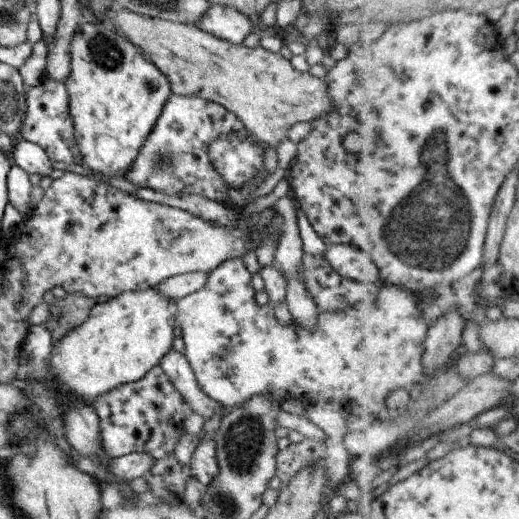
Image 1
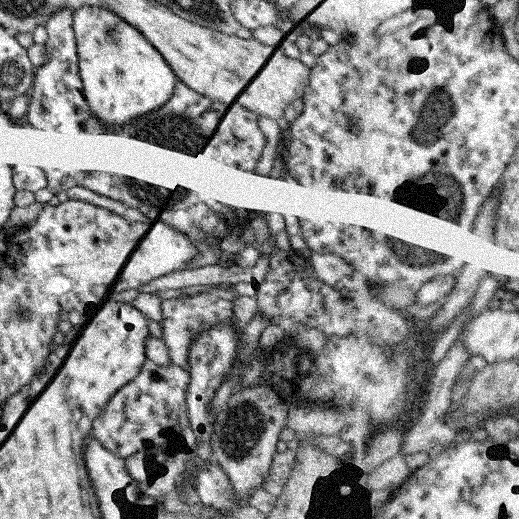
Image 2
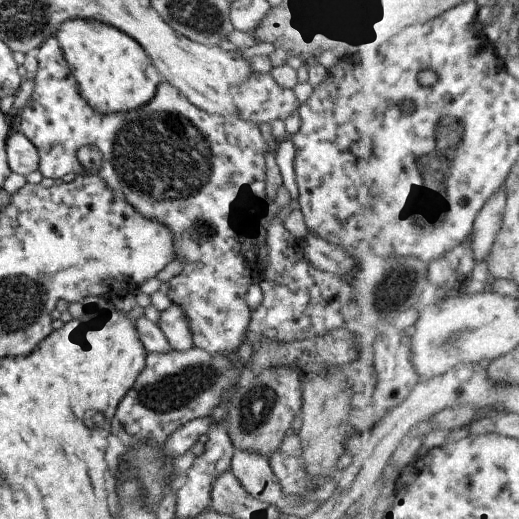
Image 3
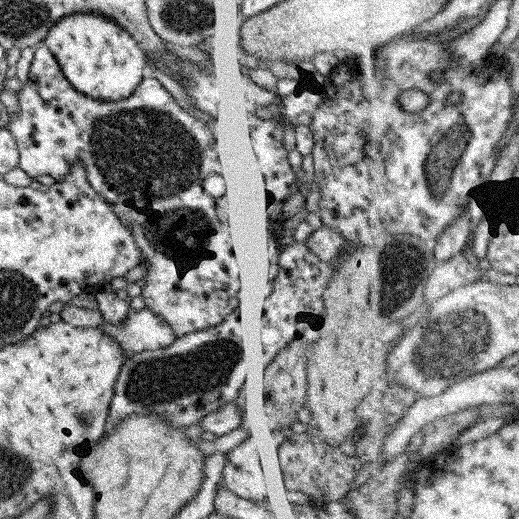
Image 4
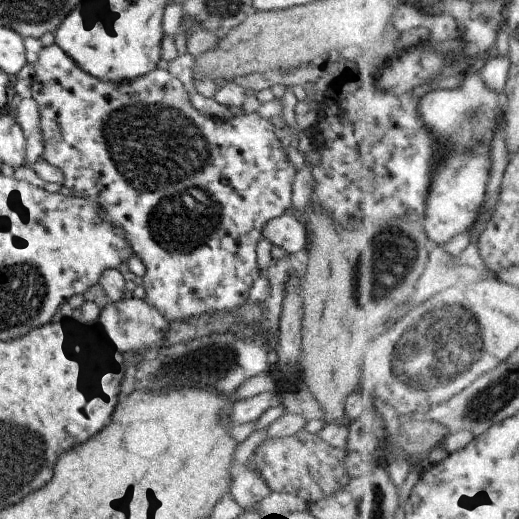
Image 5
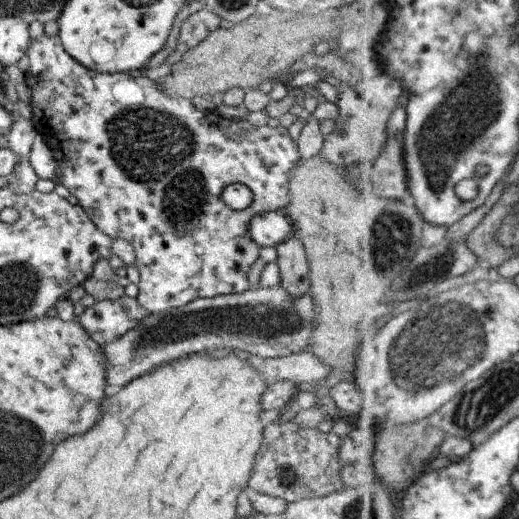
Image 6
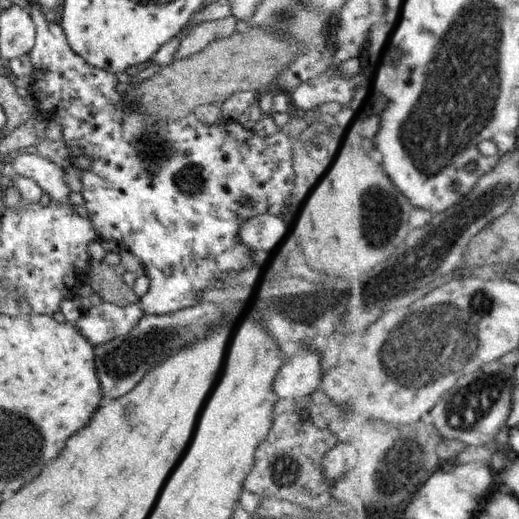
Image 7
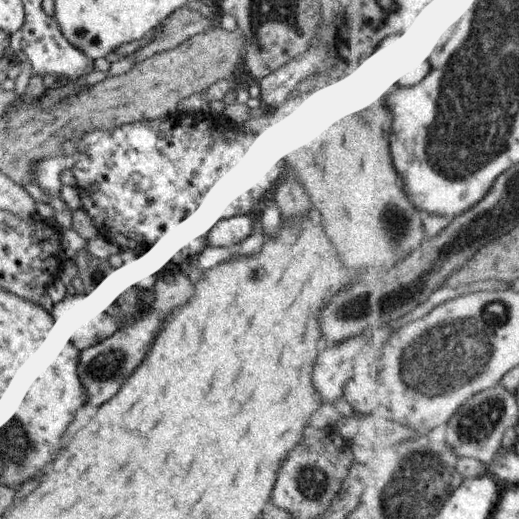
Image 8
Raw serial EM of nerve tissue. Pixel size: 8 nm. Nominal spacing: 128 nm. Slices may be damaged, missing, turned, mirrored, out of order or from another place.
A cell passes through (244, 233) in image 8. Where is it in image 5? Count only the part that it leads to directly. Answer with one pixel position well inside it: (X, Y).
(287, 232)

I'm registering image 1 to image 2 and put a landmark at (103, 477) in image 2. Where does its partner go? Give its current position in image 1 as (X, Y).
(111, 468)

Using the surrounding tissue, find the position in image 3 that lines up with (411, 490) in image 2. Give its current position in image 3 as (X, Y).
(416, 481)

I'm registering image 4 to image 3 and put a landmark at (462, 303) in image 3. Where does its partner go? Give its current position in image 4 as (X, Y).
(470, 301)

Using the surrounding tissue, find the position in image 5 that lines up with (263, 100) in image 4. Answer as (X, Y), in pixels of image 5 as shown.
(254, 102)

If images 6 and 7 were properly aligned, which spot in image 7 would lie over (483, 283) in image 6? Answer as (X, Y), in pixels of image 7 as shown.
(478, 280)

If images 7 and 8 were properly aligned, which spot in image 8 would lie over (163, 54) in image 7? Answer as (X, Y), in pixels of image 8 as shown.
(152, 44)

